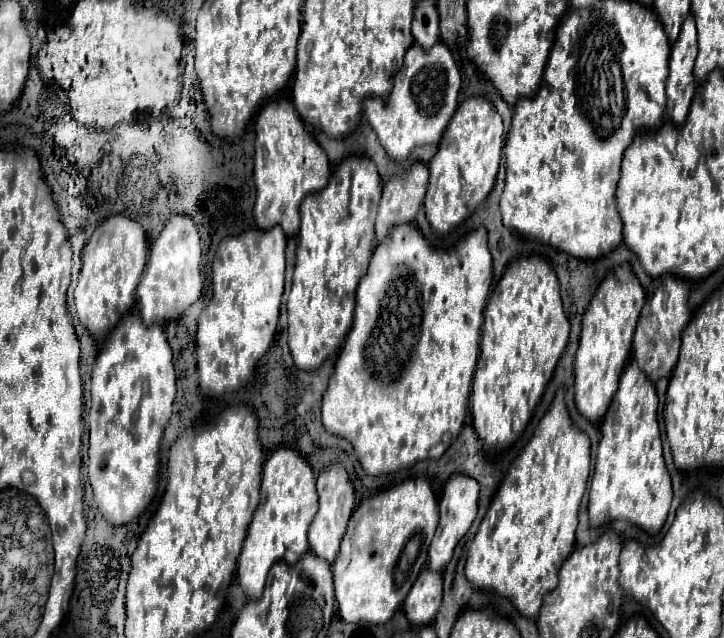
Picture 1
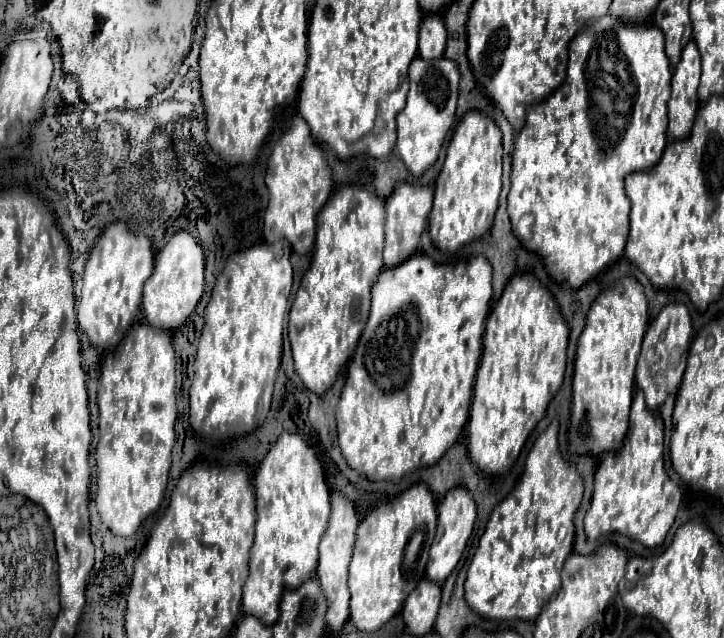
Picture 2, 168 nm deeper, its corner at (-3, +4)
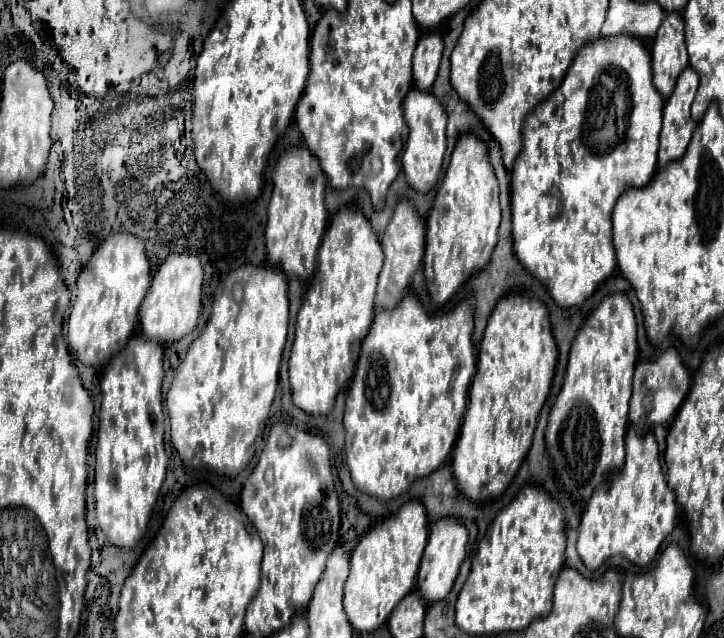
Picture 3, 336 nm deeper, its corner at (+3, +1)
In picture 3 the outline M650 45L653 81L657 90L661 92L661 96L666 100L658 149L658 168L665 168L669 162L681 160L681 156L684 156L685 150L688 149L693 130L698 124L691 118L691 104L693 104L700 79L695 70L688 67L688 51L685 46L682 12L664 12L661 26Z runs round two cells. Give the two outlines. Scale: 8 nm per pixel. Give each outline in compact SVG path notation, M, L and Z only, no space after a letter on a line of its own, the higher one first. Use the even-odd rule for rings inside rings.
M664 12L661 26L650 45L653 81L666 100L671 95L679 74L688 66L682 12Z
M688 67L679 74L671 95L666 99L660 131L658 168L681 160L698 122L691 118L691 104L699 87L699 75Z

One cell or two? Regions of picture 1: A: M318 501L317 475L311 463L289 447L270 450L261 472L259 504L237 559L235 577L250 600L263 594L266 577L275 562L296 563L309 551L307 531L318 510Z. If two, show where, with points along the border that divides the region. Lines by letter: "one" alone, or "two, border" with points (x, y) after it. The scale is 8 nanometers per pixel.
A: one

